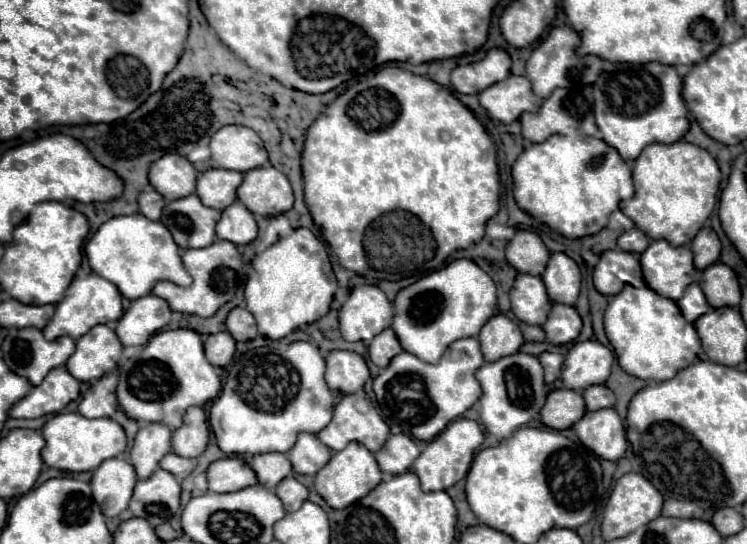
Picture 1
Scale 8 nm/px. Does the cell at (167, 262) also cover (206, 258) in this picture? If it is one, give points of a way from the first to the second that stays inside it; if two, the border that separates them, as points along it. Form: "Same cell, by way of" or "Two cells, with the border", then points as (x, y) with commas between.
Two cells, with the border (152, 293), (154, 284), (160, 280), (169, 280), (174, 284), (178, 284), (178, 286), (190, 286), (192, 277), (186, 272), (182, 264), (182, 252)

